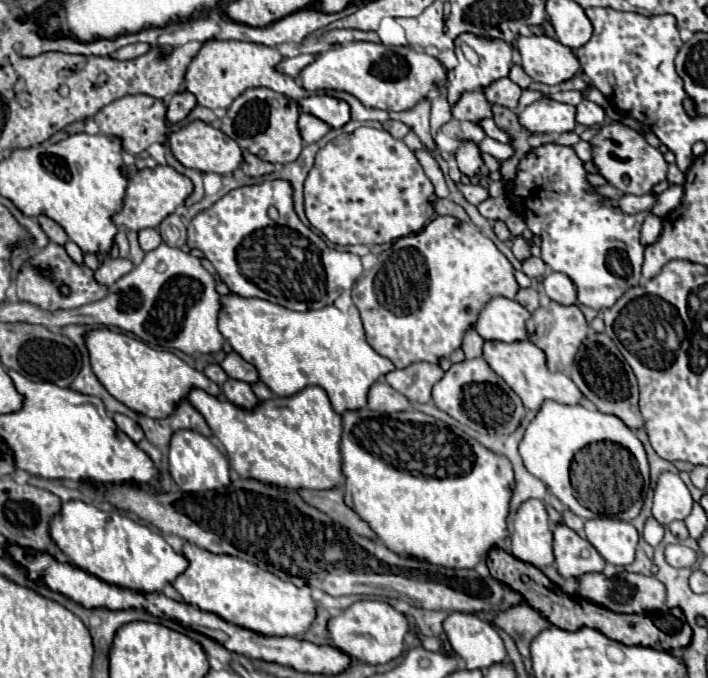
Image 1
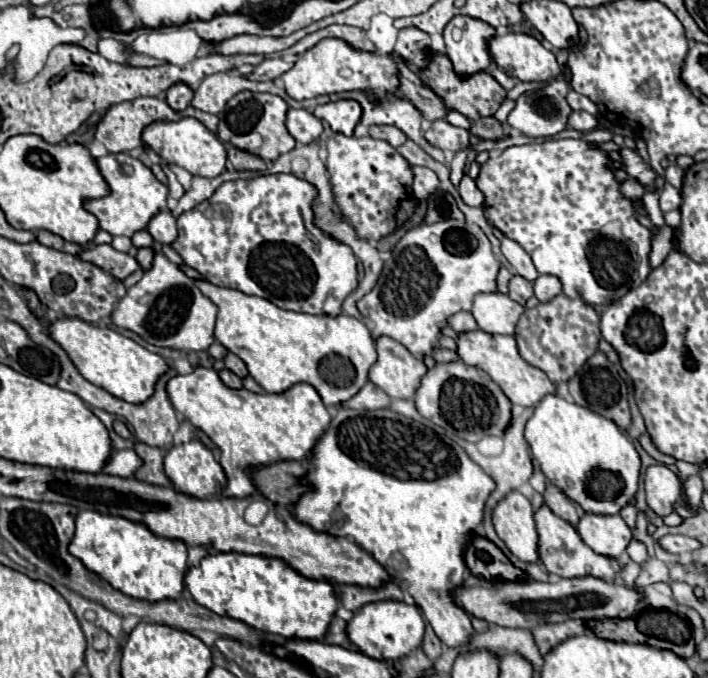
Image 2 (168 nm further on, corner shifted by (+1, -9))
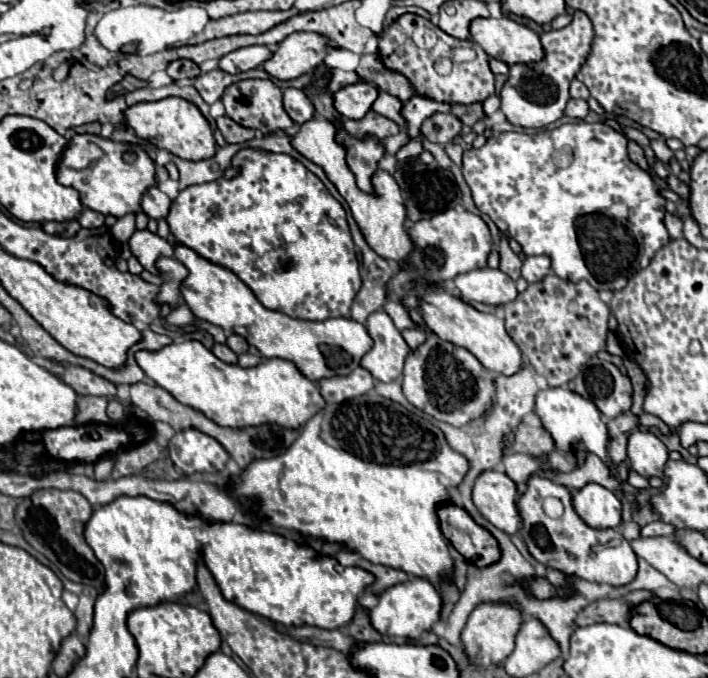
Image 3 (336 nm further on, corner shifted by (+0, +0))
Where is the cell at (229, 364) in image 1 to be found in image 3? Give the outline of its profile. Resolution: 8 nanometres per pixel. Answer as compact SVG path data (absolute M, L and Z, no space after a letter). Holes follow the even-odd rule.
M230 335L228 341L226 341L226 345L228 345L236 355L242 355L242 353L248 351L248 343L246 343L246 339L240 337L240 335Z

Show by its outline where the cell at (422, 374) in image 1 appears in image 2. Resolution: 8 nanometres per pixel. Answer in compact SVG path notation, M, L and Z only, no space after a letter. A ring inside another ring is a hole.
M379 336L375 344L379 358L369 370L369 380L391 398L413 398L427 366L389 336Z

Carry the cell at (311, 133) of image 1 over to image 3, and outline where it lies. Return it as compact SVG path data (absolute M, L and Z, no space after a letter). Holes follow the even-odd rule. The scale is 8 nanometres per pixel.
M286 89L284 91L284 109L286 109L288 117L298 125L304 125L306 121L314 119L314 115L316 115L312 101L300 89Z

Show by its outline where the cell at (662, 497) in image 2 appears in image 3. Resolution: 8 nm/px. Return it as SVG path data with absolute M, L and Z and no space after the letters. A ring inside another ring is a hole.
M638 429L628 439L628 459L634 471L644 479L664 479L664 463L668 463L668 449L654 433Z

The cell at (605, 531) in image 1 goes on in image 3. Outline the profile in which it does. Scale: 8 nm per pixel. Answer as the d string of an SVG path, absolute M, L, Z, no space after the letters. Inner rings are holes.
M596 483L576 491L572 505L584 523L588 523L588 527L618 529L622 523L622 503L612 491Z

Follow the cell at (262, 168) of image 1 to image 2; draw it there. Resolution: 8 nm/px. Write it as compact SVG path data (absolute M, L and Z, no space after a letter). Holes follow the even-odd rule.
M227 144L227 158L239 170L265 170L267 168L267 164L259 156L243 152L243 150L239 150L239 148L231 146L231 144Z

